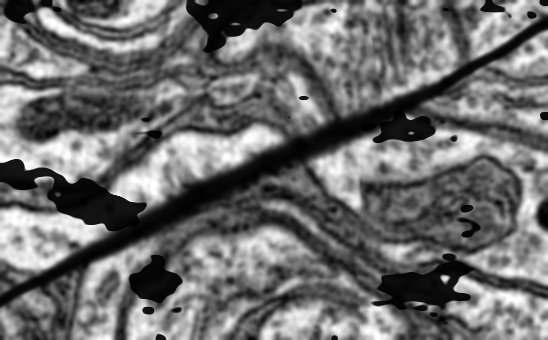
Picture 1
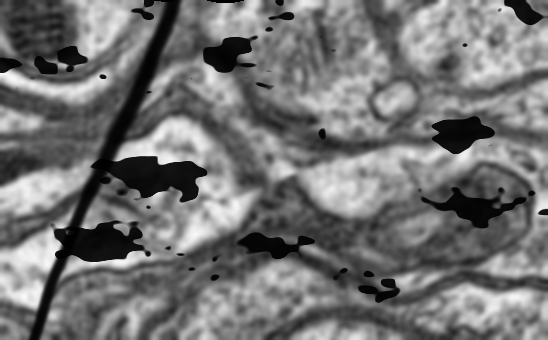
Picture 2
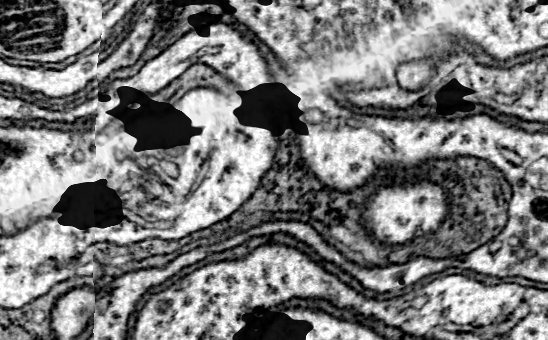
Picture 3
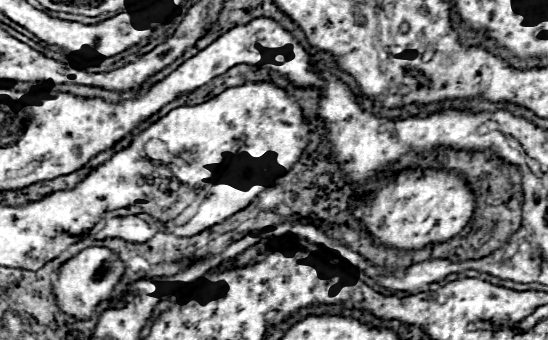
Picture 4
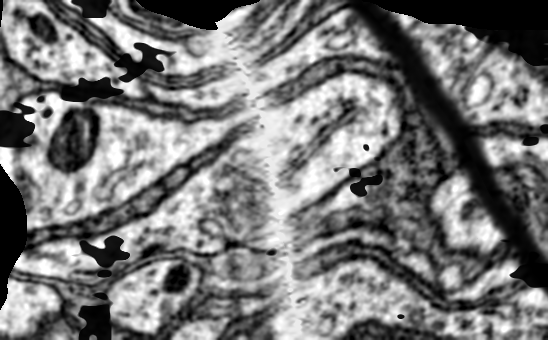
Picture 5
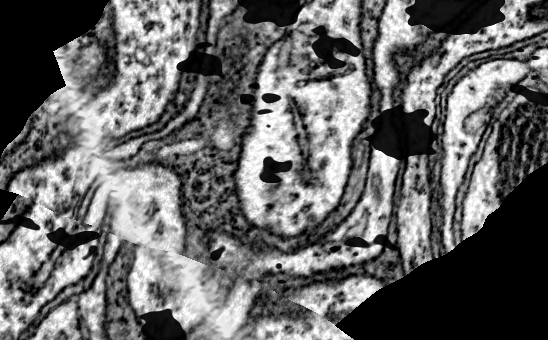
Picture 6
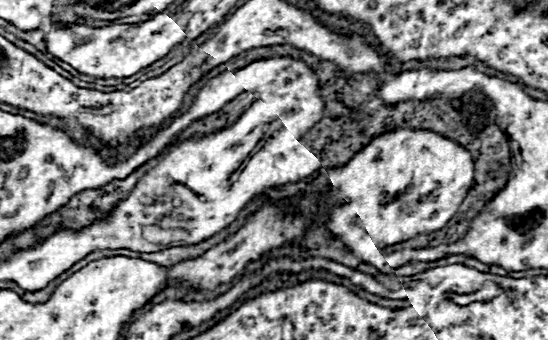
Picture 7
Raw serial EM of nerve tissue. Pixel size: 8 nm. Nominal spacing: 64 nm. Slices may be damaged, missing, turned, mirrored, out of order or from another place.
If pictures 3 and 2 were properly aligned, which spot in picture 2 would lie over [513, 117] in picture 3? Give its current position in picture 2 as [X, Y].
[522, 124]

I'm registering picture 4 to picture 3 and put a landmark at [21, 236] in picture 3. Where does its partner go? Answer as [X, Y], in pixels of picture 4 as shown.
[36, 203]

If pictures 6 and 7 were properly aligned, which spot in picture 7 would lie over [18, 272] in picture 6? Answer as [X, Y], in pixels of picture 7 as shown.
[506, 318]

